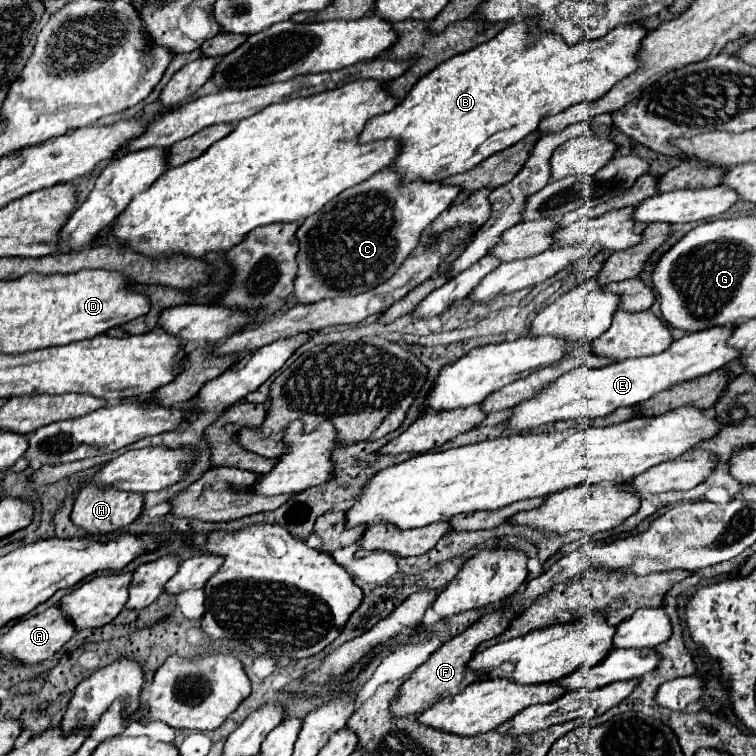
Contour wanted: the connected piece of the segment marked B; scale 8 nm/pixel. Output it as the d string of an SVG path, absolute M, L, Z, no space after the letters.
M534 20L514 22L496 34L492 40L476 46L464 54L452 56L444 64L436 66L432 72L422 76L408 96L390 112L370 118L358 136L358 142L374 142L392 138L398 142L400 152L388 166L392 172L400 174L402 182L442 182L448 176L468 172L476 168L488 156L510 148L512 144L534 132L542 118L558 114L572 104L590 102L604 96L614 84L632 74L638 68L636 52L646 36L644 28L638 24L624 24L610 30L598 40L580 40L574 46L564 44L560 36L542 34L536 30Z

